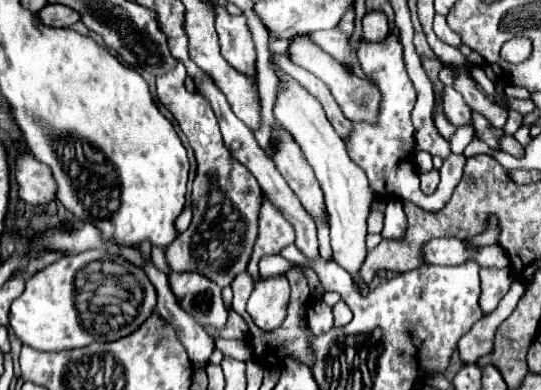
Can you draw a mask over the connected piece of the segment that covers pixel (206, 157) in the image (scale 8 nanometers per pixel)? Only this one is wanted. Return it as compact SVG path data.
M167 72L157 78L157 98L177 120L197 158L197 176L191 194L193 220L191 226L165 250L167 262L173 270L177 268L177 262L207 262L205 248L201 246L213 246L213 262L225 262L225 278L231 278L233 282L237 274L247 270L257 240L259 210L263 202L261 188L255 176L225 148L213 108L209 108L209 100L205 100L199 90L185 90L183 80L173 78L173 72Z

